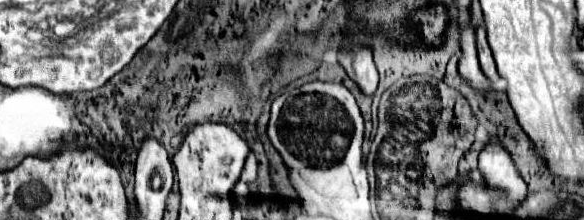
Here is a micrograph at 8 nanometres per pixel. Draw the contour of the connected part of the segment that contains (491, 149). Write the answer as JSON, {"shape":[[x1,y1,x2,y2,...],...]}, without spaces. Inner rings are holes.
{"shape":[[489,139,485,143,479,153,479,169,491,187,511,193,511,197,525,197,527,185,499,139]]}

